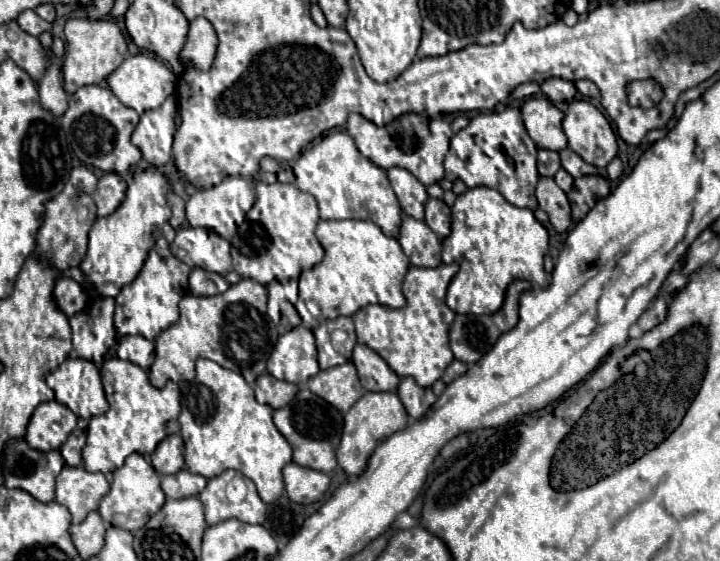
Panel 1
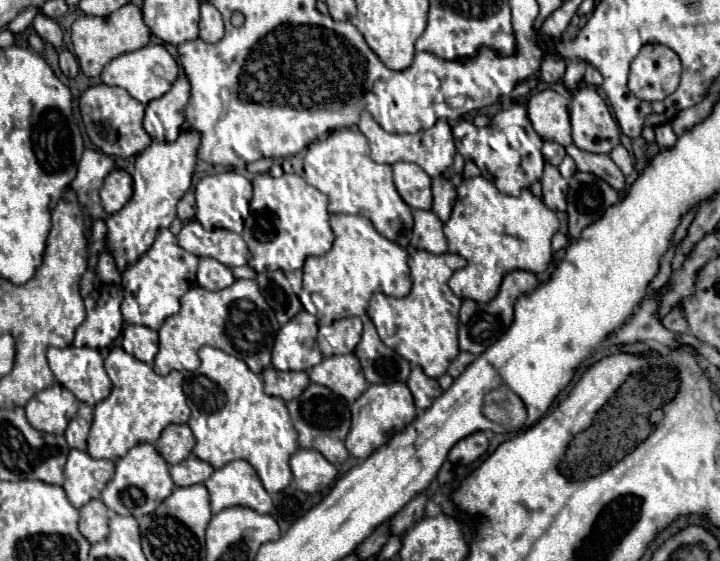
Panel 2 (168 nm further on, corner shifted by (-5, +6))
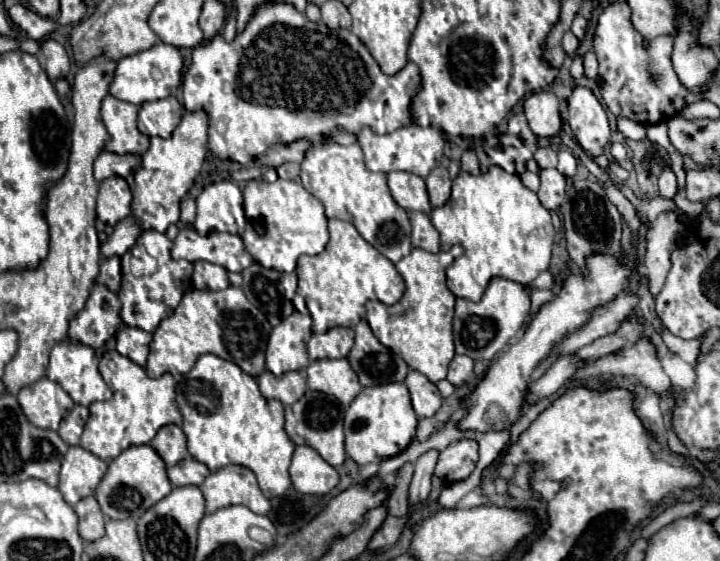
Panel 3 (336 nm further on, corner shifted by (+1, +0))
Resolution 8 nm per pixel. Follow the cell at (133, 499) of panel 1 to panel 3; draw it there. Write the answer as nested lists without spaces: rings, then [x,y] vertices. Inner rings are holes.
[[[134,445],[108,463],[108,471],[102,477],[102,483],[96,487],[96,501],[110,519],[138,519],[170,491],[172,483],[166,475],[166,463],[162,457],[150,445]]]

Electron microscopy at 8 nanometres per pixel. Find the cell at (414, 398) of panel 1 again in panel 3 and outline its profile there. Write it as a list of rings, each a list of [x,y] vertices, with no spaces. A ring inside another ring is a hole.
[[[410,371],[404,383],[410,389],[412,407],[418,417],[432,417],[442,407],[442,395],[438,387],[426,379],[426,375]]]

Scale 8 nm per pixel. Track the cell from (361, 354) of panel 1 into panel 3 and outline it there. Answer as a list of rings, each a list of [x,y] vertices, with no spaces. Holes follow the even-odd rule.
[[[364,319],[356,325],[354,331],[356,331],[356,341],[352,351],[348,353],[348,361],[364,387],[406,379],[408,375],[406,361],[394,355],[388,347],[384,347],[374,337],[370,325]]]

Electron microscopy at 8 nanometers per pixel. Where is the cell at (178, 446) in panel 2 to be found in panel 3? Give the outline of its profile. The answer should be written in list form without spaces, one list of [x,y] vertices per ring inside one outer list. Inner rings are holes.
[[[178,425],[160,427],[156,437],[150,441],[150,447],[156,449],[156,453],[164,459],[166,465],[174,465],[188,455],[186,435]]]

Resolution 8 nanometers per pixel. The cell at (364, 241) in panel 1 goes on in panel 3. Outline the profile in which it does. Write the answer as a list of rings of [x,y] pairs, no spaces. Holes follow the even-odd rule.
[[[330,219],[330,241],[320,255],[302,255],[297,262],[297,292],[304,297],[312,318],[312,330],[325,333],[330,327],[354,327],[364,317],[366,299],[378,299],[386,305],[394,305],[404,295],[404,279],[398,275],[390,259],[380,255],[370,243],[366,243],[356,227],[348,221]]]

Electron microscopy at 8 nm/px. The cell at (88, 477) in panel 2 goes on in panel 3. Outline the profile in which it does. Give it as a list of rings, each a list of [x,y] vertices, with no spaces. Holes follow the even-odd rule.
[[[68,447],[68,453],[62,459],[58,483],[66,503],[76,505],[80,499],[94,495],[94,489],[106,473],[106,467],[106,461],[98,459],[94,453],[82,447]]]

